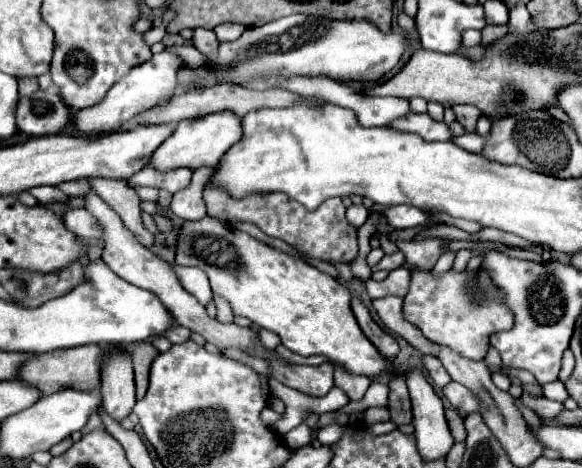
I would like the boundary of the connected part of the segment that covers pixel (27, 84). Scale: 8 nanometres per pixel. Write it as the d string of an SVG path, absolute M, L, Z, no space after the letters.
M23 78L23 80L19 80L19 98L31 96L37 88L39 86L37 86L37 80L35 78Z

